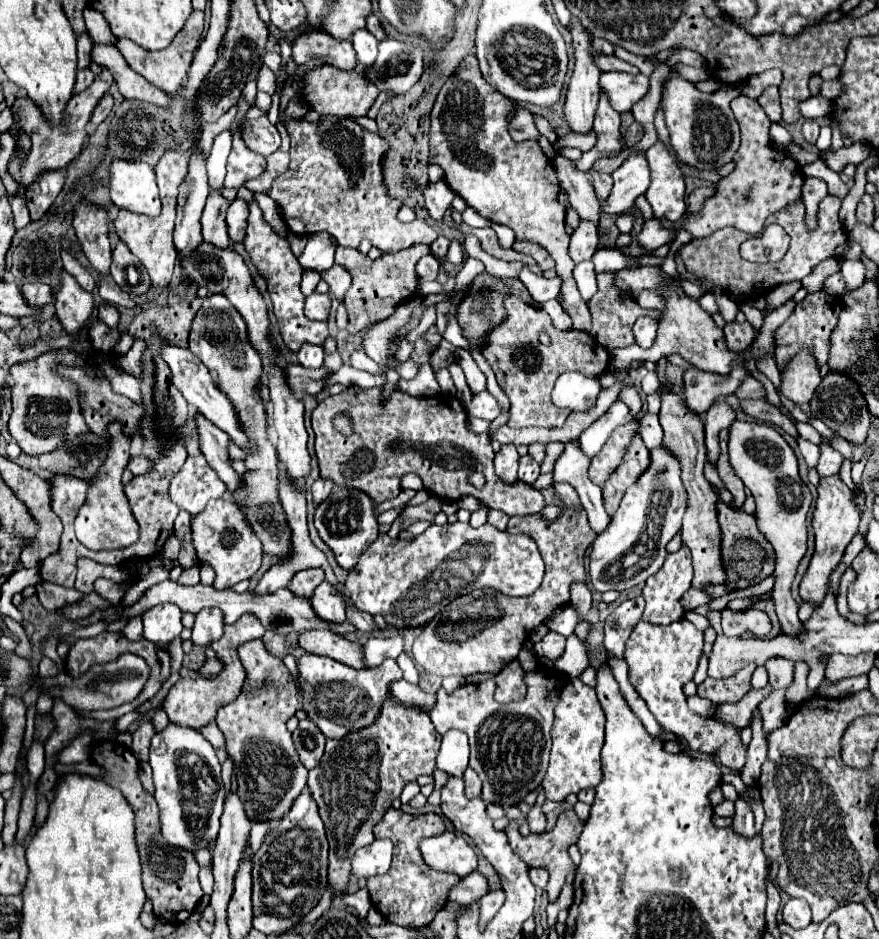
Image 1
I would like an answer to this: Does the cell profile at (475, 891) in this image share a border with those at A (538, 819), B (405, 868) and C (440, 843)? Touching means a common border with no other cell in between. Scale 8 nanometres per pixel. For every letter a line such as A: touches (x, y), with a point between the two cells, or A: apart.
A: apart
B: touches (451, 888)
C: touches (468, 875)

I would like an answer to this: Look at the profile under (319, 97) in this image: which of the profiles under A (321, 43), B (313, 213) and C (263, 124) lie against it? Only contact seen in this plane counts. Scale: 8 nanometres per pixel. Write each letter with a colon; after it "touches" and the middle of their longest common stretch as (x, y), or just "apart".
A: touches (339, 68)
B: touches (337, 118)
C: apart

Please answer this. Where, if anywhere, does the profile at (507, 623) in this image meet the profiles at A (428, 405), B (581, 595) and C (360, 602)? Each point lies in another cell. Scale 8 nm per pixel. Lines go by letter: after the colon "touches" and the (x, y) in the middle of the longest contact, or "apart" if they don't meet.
A: touches (523, 514)
B: touches (571, 586)
C: touches (498, 589)

